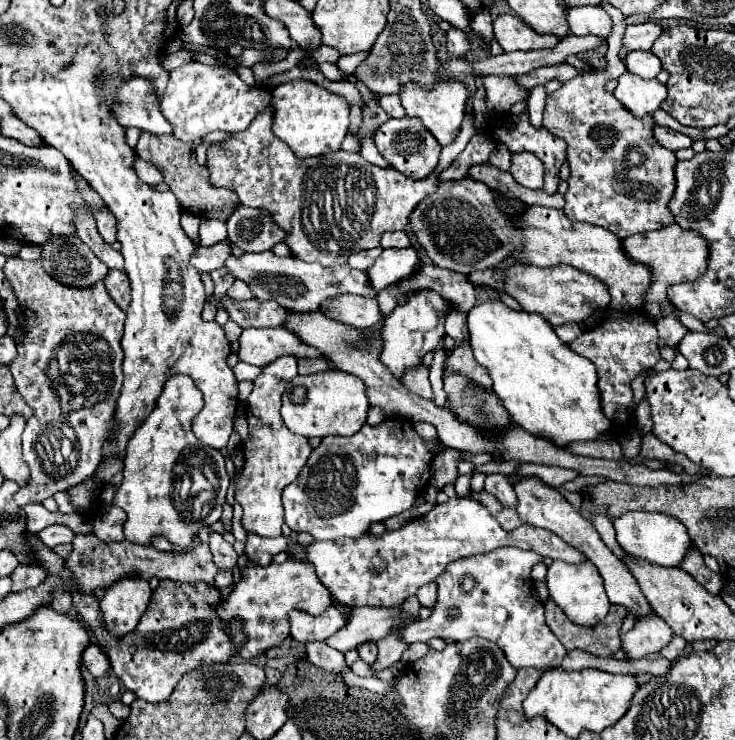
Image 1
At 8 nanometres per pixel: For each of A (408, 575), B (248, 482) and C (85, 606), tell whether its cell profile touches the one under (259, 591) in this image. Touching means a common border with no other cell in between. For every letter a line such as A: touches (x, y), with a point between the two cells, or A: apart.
A: touches (319, 579)
B: apart
C: touches (243, 632)

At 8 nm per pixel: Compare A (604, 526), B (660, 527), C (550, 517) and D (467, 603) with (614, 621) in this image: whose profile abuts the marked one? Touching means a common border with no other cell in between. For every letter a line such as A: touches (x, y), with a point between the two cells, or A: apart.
A: apart
B: apart
C: touches (621, 606)
D: touches (552, 631)

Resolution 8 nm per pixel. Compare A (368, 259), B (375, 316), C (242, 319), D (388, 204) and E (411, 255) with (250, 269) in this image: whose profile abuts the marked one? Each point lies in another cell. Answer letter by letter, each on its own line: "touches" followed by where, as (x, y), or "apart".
A: touches (356, 269)
B: touches (347, 293)
C: touches (272, 300)
D: touches (316, 262)
E: touches (370, 282)

